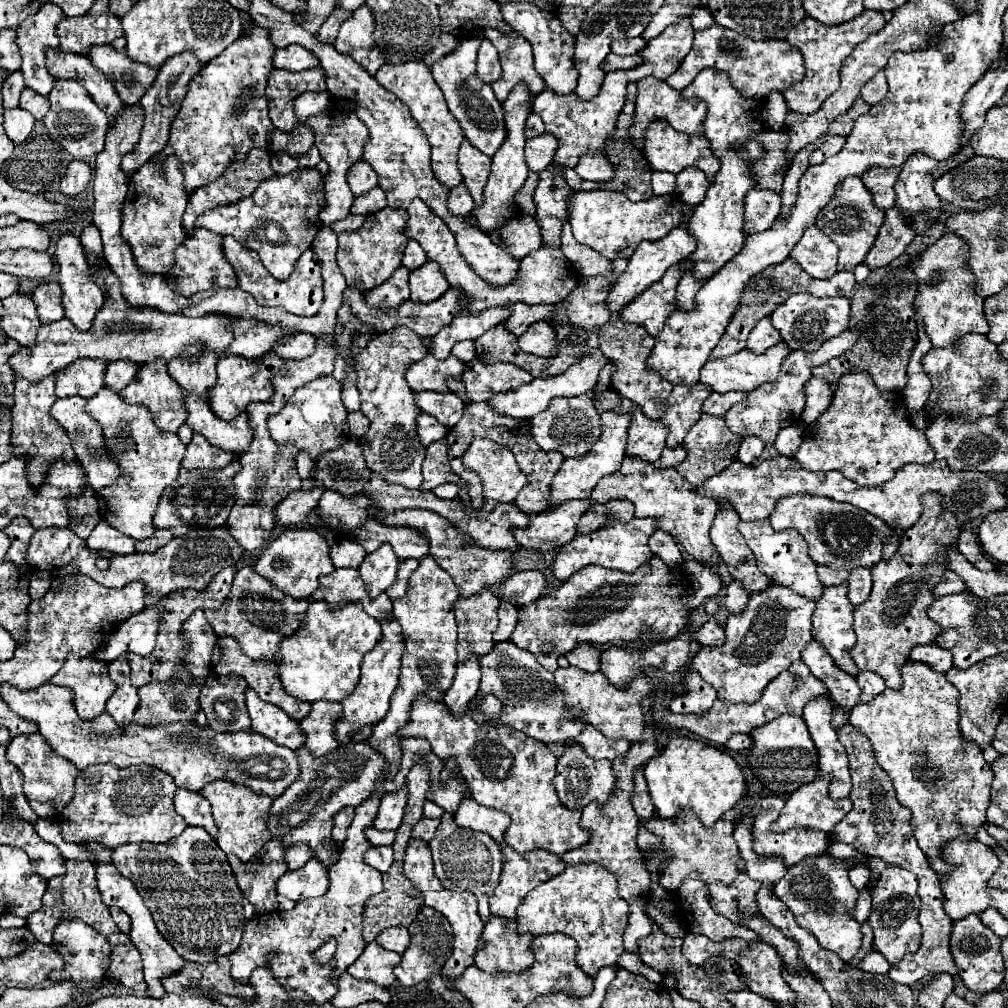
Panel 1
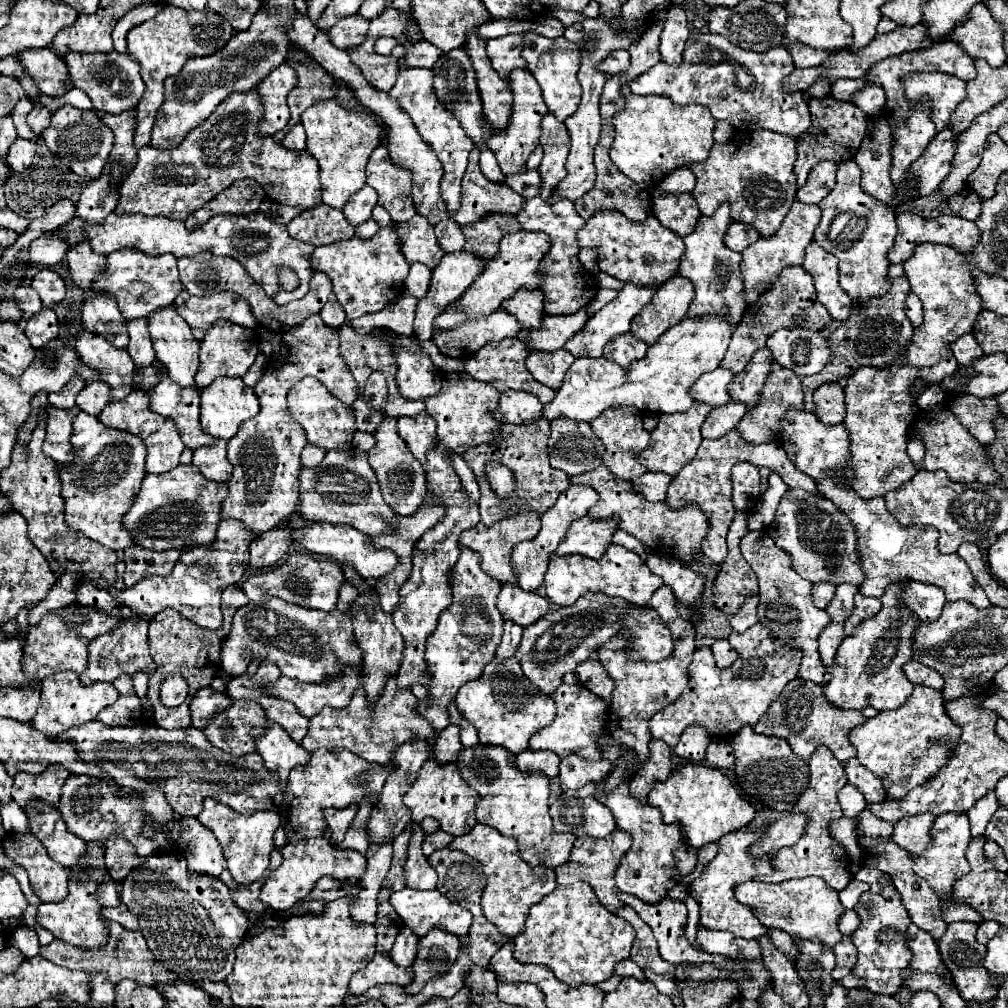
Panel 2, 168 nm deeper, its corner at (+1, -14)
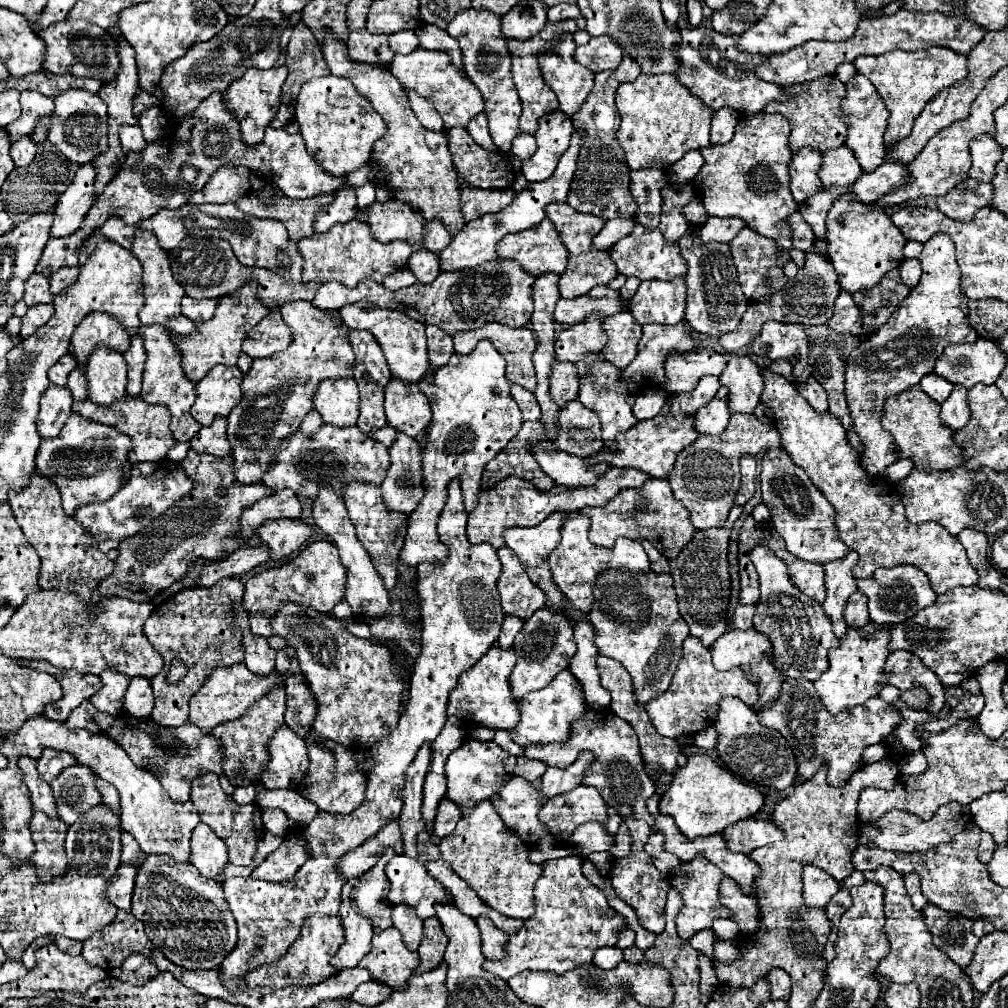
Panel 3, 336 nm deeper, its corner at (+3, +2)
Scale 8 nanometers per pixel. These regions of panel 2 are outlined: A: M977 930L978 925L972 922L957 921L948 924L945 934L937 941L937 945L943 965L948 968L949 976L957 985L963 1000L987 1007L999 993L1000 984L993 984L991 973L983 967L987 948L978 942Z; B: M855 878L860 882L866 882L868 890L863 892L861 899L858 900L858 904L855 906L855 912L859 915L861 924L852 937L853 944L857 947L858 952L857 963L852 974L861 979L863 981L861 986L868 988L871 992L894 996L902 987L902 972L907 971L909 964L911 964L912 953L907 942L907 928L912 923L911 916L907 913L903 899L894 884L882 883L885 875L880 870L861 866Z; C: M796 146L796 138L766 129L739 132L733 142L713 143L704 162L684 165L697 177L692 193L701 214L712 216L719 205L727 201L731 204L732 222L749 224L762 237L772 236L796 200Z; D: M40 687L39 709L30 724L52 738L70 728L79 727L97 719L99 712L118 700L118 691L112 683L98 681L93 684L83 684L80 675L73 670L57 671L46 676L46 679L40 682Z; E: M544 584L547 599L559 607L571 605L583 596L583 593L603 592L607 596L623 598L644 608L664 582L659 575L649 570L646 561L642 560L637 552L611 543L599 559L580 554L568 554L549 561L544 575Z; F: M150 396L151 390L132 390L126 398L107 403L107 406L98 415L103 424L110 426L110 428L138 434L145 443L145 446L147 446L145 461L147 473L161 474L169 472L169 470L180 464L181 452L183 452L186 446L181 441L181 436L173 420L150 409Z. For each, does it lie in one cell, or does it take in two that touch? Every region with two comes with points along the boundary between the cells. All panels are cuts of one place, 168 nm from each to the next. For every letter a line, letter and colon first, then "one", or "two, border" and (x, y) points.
A: one
B: one
C: one
D: one
E: one
F: one

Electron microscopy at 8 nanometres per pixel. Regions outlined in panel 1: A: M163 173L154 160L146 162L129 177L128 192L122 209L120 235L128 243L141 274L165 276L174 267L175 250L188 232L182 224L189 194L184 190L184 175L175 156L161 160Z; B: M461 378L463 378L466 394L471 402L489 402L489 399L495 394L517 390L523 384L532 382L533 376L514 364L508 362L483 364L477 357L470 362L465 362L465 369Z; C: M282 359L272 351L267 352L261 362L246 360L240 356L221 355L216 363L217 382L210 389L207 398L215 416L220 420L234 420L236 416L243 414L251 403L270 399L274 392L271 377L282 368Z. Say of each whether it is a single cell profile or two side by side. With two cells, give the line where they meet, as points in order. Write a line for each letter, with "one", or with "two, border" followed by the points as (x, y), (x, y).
A: one
B: one
C: one

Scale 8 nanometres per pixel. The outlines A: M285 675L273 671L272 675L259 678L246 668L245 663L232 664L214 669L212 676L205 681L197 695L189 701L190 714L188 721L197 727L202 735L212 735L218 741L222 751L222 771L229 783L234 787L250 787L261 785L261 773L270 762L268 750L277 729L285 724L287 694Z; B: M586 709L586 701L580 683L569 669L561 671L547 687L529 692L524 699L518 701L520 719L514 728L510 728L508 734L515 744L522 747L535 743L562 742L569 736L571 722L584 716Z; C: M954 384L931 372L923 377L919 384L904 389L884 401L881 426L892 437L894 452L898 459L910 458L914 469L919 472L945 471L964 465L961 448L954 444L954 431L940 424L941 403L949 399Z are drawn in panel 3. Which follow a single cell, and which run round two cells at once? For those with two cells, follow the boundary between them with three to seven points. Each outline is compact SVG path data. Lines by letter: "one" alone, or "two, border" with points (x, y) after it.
A: two, border (283, 687), (275, 685), (270, 688), (251, 703), (239, 717), (220, 723), (211, 734)
B: one
C: two, border (919, 384), (929, 396), (940, 405)

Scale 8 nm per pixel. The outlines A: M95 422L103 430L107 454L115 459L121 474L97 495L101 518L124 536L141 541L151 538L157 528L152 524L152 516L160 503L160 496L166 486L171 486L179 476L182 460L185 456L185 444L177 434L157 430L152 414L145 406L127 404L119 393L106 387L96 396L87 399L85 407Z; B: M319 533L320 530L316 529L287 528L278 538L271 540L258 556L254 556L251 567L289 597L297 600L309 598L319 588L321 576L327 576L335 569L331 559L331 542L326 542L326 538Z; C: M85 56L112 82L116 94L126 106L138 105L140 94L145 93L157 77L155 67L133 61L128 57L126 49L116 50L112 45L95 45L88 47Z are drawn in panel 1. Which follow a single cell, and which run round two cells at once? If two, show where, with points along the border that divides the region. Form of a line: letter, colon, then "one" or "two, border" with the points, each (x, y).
A: one
B: one
C: one

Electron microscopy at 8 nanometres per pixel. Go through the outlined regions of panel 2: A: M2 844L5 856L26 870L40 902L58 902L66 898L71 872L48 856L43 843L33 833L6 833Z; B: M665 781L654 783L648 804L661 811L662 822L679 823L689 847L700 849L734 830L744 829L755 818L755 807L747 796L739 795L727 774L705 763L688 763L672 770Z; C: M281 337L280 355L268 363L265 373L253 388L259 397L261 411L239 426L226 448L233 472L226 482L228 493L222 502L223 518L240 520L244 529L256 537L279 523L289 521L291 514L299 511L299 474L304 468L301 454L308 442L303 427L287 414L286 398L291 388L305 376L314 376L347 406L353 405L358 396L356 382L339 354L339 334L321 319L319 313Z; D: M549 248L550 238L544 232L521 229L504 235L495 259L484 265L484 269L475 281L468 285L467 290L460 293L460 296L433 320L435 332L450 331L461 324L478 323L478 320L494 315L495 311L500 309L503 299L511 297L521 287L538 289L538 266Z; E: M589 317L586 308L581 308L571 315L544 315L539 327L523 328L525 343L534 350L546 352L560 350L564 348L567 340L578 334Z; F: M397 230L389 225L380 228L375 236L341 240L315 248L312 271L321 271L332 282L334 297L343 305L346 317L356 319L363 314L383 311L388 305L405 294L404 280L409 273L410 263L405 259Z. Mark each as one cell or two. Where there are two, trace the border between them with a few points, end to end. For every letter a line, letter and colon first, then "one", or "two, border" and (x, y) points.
A: one
B: one
C: one
D: one
E: one
F: one

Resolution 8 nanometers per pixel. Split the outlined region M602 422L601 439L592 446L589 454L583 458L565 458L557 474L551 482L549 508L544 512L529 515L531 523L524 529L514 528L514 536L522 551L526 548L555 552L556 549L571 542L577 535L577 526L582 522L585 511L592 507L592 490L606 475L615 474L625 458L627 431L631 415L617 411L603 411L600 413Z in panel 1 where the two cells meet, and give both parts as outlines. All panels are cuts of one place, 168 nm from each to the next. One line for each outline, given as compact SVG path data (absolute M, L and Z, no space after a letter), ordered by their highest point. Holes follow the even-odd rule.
M603 411L600 413L602 422L601 439L592 446L589 454L583 458L565 458L557 474L551 482L551 494L549 509L561 506L564 502L575 499L591 499L592 490L596 484L606 475L615 474L625 458L627 431L630 424L631 415L622 414L617 411Z
M575 499L561 506L529 515L531 523L524 529L514 528L514 536L522 551L526 548L555 552L577 535L577 526L585 511L592 507L591 499Z

